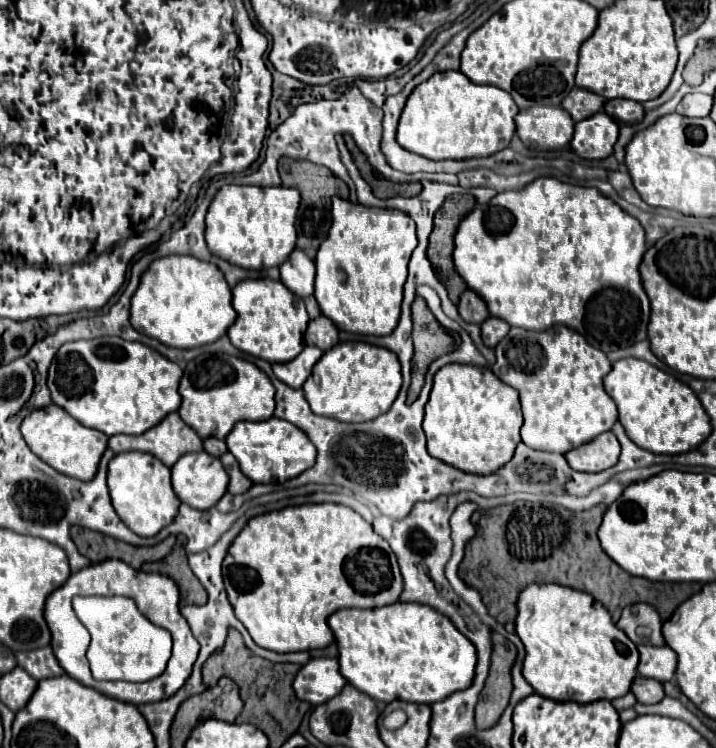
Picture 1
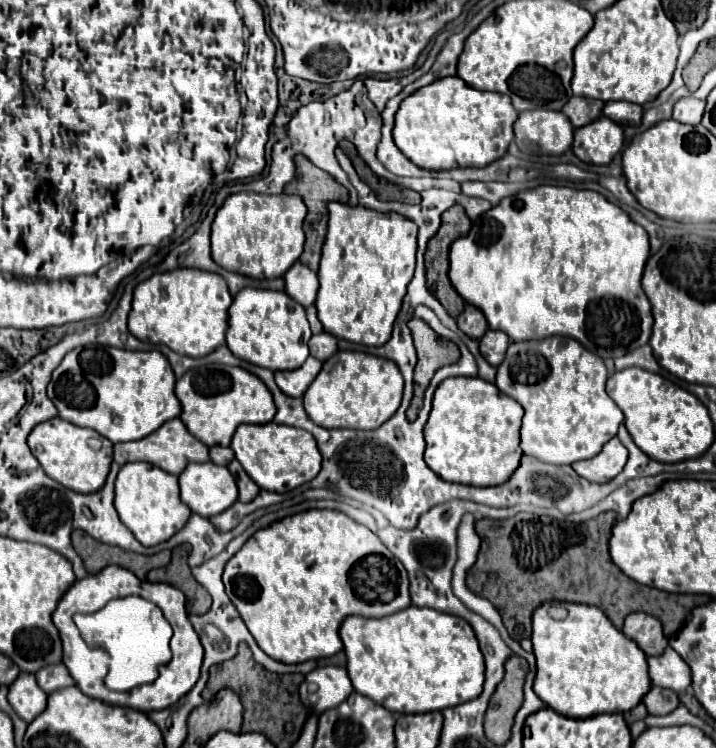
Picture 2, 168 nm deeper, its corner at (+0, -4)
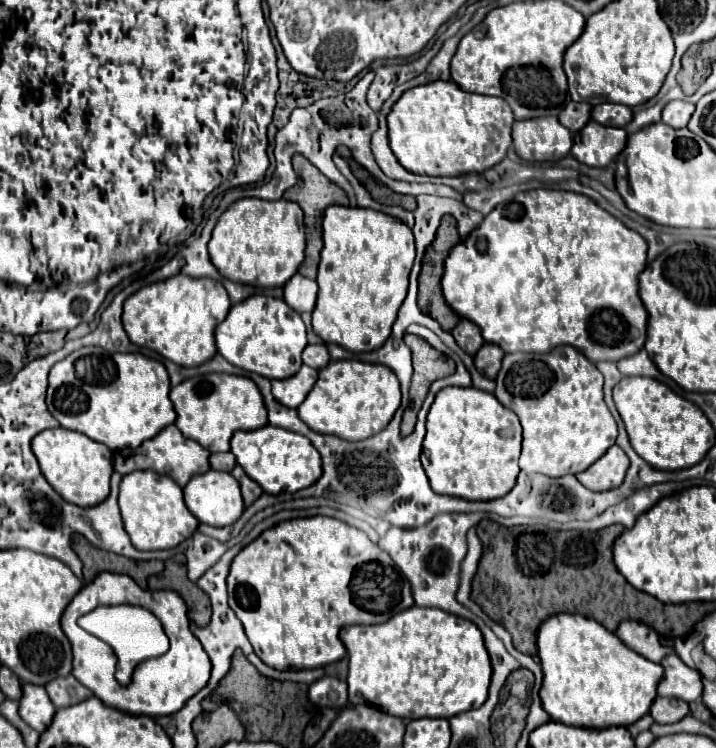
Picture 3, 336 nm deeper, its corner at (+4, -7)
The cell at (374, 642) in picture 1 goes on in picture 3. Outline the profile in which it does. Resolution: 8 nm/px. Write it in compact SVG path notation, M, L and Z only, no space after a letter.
M410 607L380 625L350 625L340 631L348 649L350 705L368 703L402 719L450 719L478 709L488 699L490 655L480 629L458 615L430 607Z

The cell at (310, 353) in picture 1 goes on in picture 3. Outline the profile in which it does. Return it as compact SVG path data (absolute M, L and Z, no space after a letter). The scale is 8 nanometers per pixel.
M302 365L302 369L296 375L284 381L272 381L272 395L278 403L296 409L306 399L316 379L318 379L318 371L308 365Z

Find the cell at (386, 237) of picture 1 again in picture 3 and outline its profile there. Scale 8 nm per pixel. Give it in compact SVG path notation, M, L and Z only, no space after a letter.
M332 205L324 213L324 249L318 269L318 303L312 313L312 329L324 343L336 343L352 353L374 351L390 335L398 309L408 291L408 275L414 261L414 235L400 219L374 209Z

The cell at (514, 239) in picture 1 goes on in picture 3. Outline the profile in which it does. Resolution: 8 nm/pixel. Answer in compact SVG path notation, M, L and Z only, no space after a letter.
M536 189L528 193L518 193L512 203L498 205L490 215L484 217L480 227L476 227L468 239L460 241L448 255L444 263L444 277L442 277L442 295L448 307L458 313L460 317L476 323L482 331L482 337L488 343L498 345L504 353L548 353L558 345L572 345L580 353L584 353L592 363L598 361L620 361L622 357L638 353L646 343L646 309L638 297L638 275L646 267L646 241L632 229L628 229L622 221L612 217L608 211L598 207L586 195L554 195L554 193L570 193L570 191L556 191L556 189Z

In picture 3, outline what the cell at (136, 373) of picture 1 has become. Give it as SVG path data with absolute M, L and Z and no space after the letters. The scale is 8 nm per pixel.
M82 347L52 367L46 405L64 429L84 433L110 449L124 449L140 447L176 421L168 393L170 379L160 361L138 353L120 355Z

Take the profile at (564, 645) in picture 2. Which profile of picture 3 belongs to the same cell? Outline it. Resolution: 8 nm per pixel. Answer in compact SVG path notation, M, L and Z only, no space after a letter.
M558 613L548 617L548 621L544 621L544 625L538 631L538 655L544 671L544 683L540 689L542 705L554 721L570 727L606 729L628 727L636 723L650 711L650 705L658 695L658 683L664 675L660 663L652 663L650 659L628 649L614 633L604 629L598 621L586 619L582 615Z

